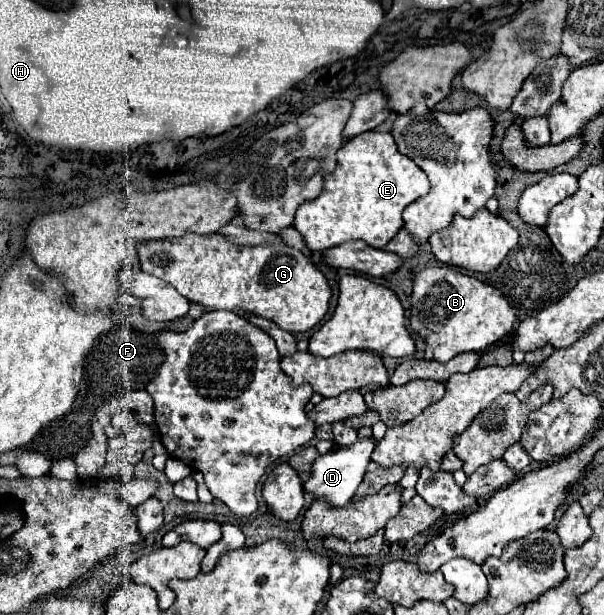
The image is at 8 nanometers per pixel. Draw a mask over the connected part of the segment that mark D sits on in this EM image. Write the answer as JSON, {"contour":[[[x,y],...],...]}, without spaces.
{"contour":[[[360,439],[356,441],[352,447],[336,447],[332,451],[328,451],[326,455],[320,455],[310,471],[310,479],[304,481],[304,491],[312,495],[314,501],[324,501],[328,507],[340,509],[344,505],[348,505],[348,501],[352,499],[356,487],[360,485],[364,471],[370,463],[370,455],[374,451],[376,441],[374,439]]]}

